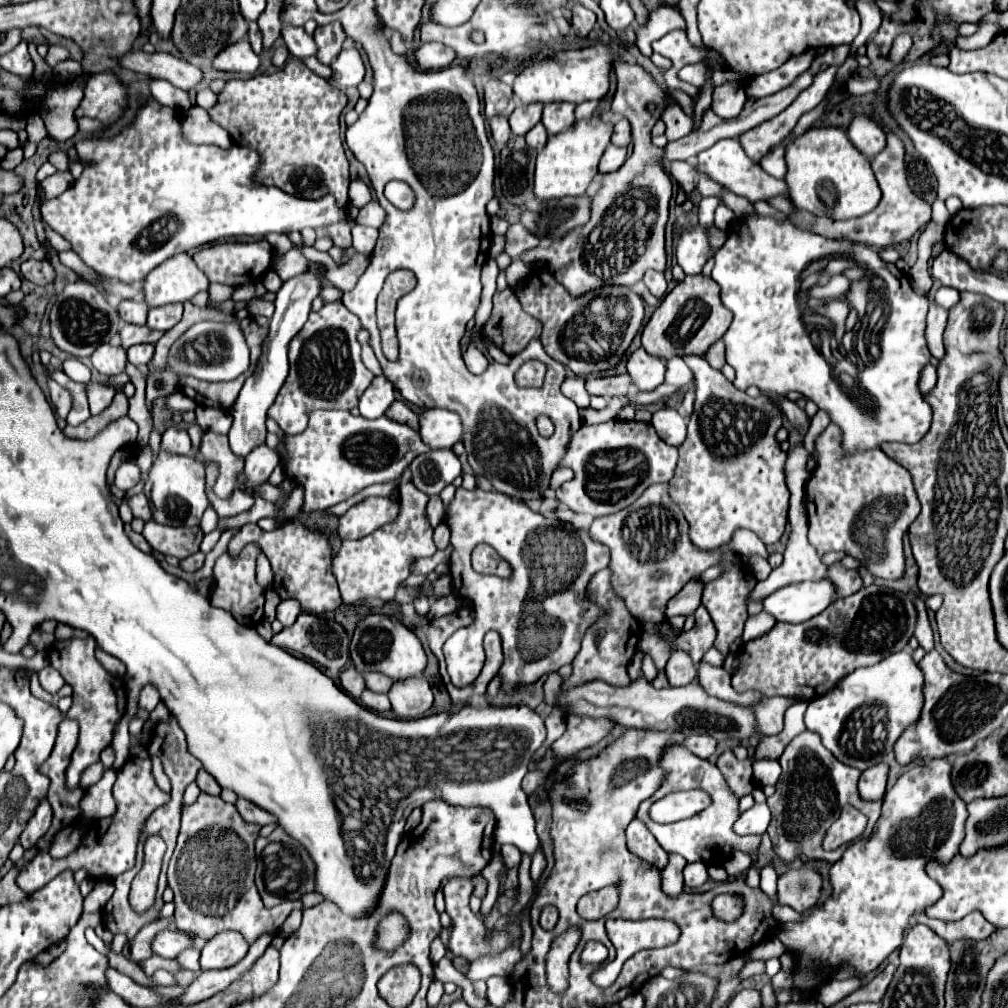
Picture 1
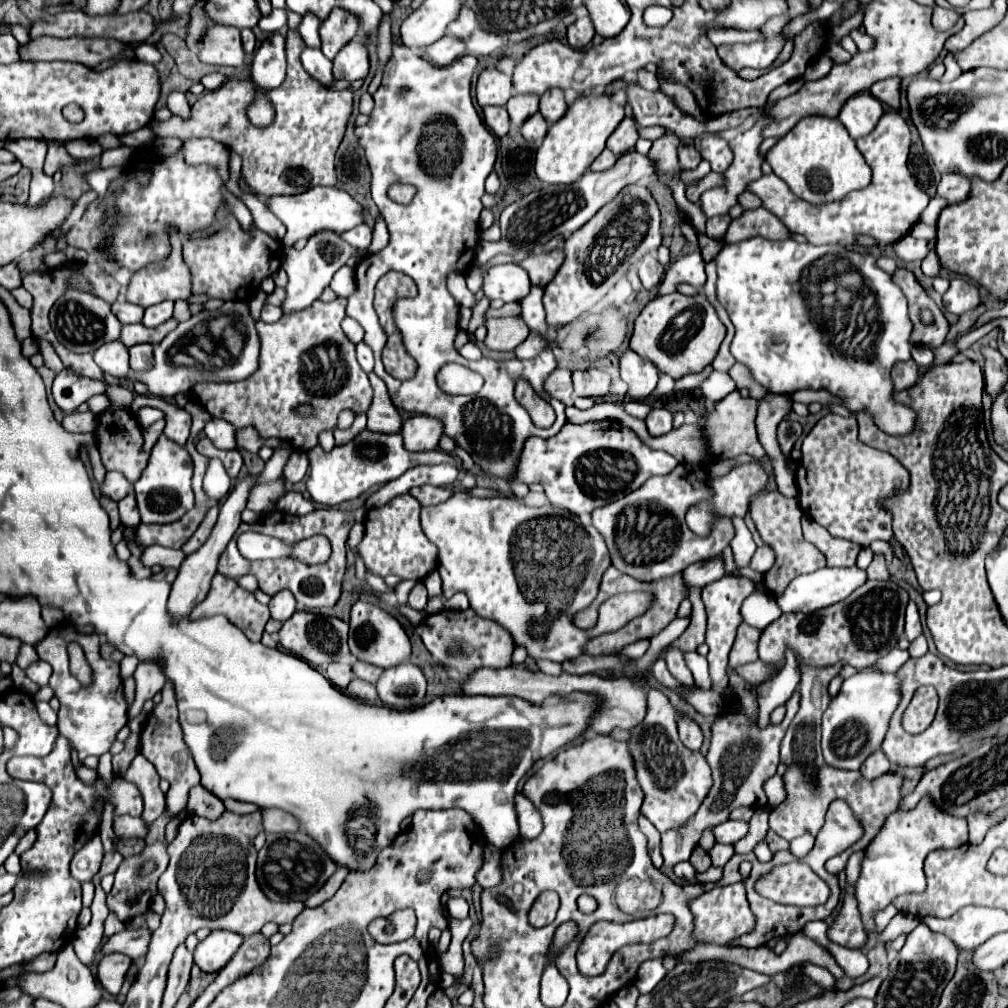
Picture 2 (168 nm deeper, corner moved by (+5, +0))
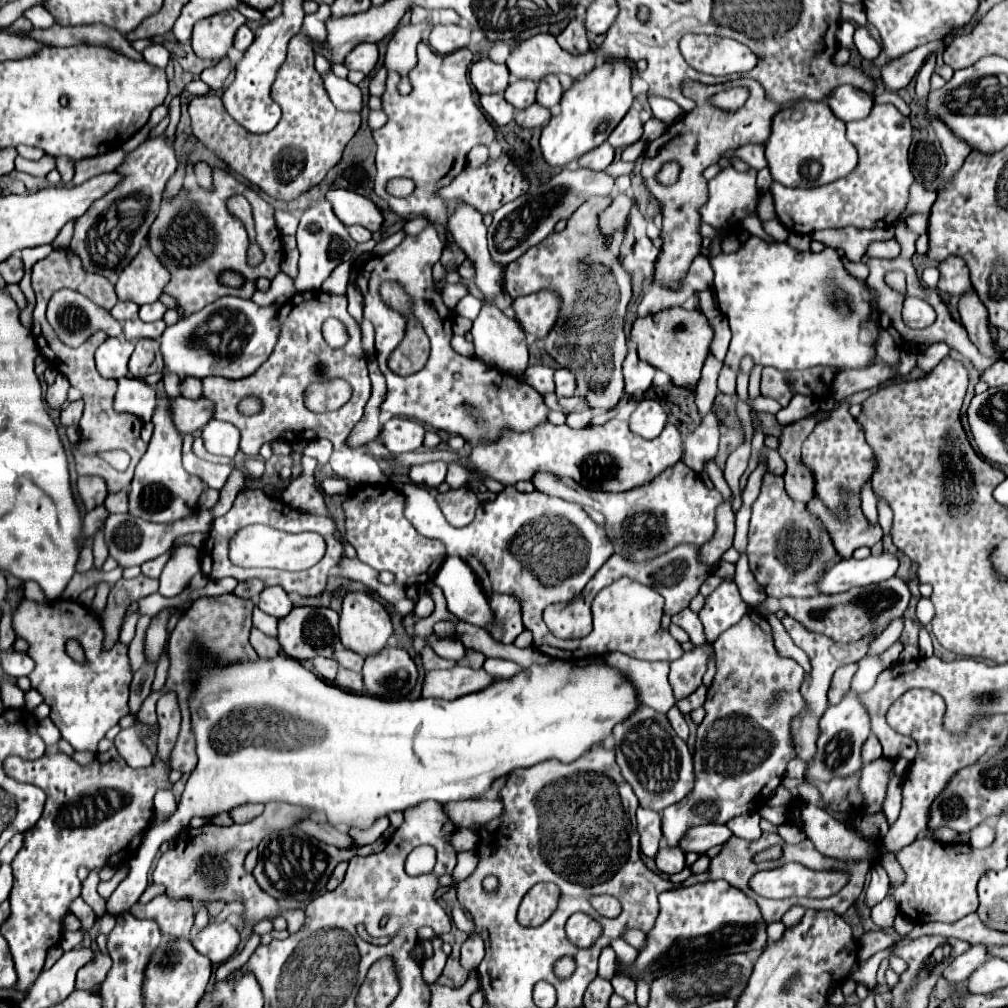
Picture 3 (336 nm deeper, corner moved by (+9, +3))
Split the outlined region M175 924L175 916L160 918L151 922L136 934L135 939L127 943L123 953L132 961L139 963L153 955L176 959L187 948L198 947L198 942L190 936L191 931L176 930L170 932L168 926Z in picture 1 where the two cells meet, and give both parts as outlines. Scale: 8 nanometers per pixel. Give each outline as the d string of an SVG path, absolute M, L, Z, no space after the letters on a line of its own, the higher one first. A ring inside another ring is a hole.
M173 915L169 918L157 919L155 922L144 926L136 934L135 939L124 946L123 953L136 963L153 956L152 942L160 932L168 931L168 926L171 924L175 924L175 916Z
M176 930L160 932L152 942L154 955L160 955L168 959L176 959L187 948L198 947L198 942L190 936L191 931Z

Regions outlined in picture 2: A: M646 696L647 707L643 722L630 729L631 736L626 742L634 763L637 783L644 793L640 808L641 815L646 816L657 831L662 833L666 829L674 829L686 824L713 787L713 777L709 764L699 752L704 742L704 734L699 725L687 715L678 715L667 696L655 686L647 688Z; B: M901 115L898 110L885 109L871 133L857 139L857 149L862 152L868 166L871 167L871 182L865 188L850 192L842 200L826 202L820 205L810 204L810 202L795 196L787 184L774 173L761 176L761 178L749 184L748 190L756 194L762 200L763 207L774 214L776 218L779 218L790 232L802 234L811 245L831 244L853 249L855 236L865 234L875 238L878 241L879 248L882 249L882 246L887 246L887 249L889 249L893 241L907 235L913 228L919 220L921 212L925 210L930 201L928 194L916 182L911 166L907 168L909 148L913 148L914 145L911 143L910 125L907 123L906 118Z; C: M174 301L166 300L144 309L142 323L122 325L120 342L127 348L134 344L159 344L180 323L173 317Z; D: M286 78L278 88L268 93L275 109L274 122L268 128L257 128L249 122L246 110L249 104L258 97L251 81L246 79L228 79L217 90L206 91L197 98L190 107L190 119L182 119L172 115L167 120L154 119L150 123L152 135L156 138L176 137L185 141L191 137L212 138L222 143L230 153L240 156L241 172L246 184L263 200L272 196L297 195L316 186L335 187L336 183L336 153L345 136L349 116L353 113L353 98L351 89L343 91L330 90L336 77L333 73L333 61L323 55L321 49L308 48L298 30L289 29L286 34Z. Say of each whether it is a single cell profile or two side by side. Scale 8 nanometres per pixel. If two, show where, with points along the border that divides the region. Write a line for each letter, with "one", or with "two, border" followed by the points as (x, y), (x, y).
A: two, border (678, 715), (676, 718), (678, 737), (686, 747), (698, 751)
B: one
C: two, border (171, 318), (152, 327), (142, 324)
D: two, border (305, 46), (300, 55), (302, 66), (312, 77), (327, 88)

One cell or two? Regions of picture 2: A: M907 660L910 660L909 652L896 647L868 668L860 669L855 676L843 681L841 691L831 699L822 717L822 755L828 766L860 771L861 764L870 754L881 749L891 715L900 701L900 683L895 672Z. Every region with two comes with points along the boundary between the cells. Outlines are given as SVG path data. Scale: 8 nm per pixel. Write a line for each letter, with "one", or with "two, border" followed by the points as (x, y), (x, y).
A: two, border (867, 668), (881, 671), (894, 673)

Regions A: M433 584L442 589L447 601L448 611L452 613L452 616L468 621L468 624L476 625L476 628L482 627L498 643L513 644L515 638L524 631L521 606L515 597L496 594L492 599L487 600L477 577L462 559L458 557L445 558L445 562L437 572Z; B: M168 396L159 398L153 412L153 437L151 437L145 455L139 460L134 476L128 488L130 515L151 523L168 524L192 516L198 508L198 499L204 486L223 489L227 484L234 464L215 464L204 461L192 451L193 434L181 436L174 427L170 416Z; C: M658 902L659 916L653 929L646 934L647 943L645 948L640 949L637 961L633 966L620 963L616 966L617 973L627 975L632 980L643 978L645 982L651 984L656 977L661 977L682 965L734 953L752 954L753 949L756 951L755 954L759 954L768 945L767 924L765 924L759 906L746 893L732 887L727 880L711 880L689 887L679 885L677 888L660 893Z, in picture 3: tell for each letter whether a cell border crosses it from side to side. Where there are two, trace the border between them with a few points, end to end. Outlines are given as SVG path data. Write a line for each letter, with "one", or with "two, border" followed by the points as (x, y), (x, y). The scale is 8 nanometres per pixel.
A: two, border (489, 600), (488, 605), (492, 617), (482, 627)
B: two, border (182, 436), (182, 466), (191, 474), (196, 475), (205, 484)
C: one

